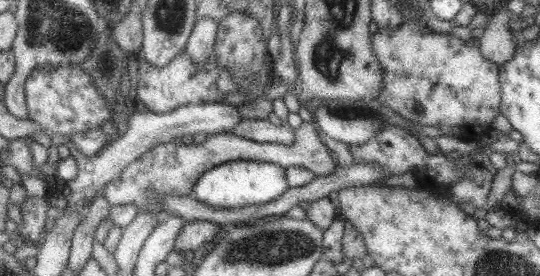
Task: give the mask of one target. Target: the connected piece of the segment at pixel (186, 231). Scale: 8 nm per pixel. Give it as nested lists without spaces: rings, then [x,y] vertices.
[[[203,220],[190,221],[180,229],[173,248],[188,255],[207,242],[215,242],[215,239],[221,234],[222,230],[216,223]]]

